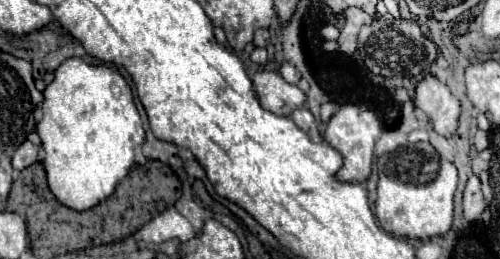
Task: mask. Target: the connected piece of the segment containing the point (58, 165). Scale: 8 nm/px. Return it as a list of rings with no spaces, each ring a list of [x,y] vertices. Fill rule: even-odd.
[[[80,57],[66,59],[54,71],[54,81],[44,89],[42,111],[44,115],[36,131],[46,151],[42,163],[48,175],[50,191],[58,197],[58,201],[62,201],[62,205],[70,205],[70,209],[90,209],[90,205],[96,205],[102,197],[110,197],[114,185],[126,177],[130,165],[134,163],[134,147],[144,141],[142,119],[126,79],[104,63],[92,65]]]

